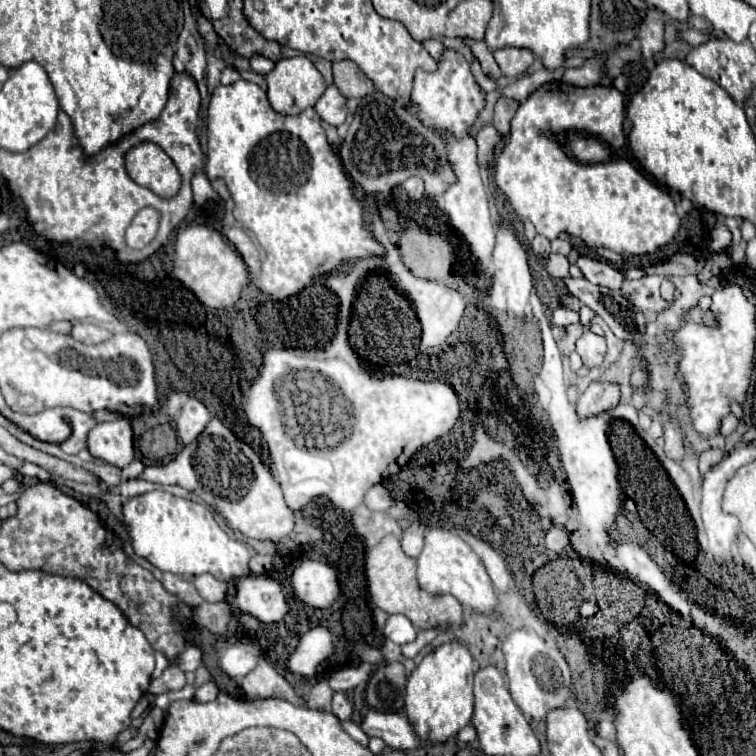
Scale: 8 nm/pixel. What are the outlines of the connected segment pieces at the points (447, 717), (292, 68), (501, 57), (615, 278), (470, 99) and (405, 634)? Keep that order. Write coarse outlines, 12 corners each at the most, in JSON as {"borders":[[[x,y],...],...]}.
{"borders":[[[456,641],[408,677],[404,711],[422,745],[470,723],[474,659]],[[304,55],[278,61],[266,81],[270,107],[298,115],[326,89]],[[498,49],[494,59],[508,79],[534,63],[526,49]],[[578,257],[584,279],[620,291],[624,277],[612,263]],[[456,49],[416,71],[404,103],[424,127],[470,135],[486,93]],[[390,615],[384,635],[404,645],[416,639],[416,627],[402,615]]]}

